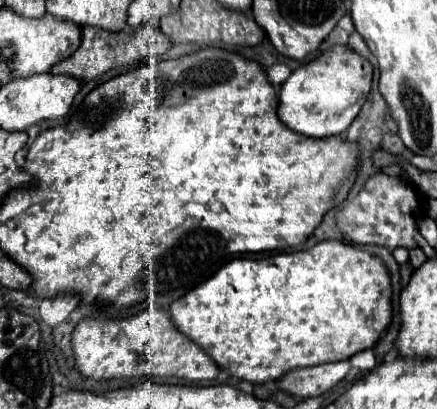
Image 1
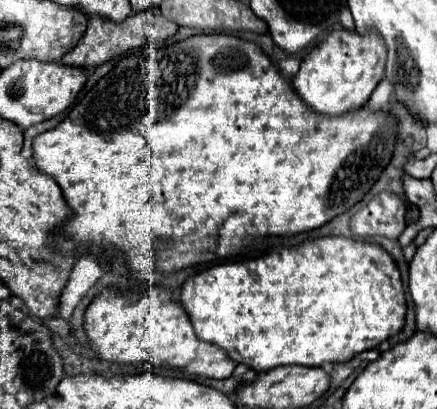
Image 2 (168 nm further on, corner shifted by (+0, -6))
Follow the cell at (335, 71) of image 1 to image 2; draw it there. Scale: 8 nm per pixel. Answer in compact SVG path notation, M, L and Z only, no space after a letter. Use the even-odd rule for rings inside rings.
M338 28L306 54L298 74L292 78L292 86L312 110L324 114L344 114L360 110L370 100L376 84L384 78L384 64L386 48L384 40L380 40L376 32L358 34L356 30Z

